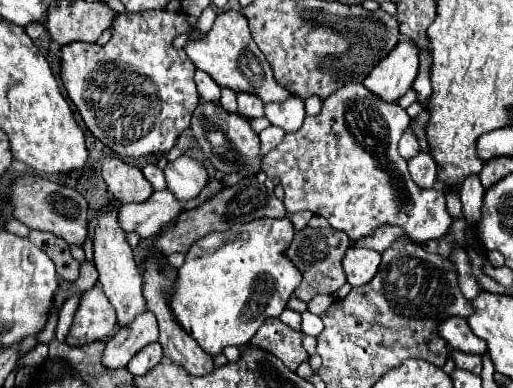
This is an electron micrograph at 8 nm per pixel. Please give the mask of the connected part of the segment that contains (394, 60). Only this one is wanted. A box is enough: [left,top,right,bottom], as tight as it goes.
[363,40,419,102]

